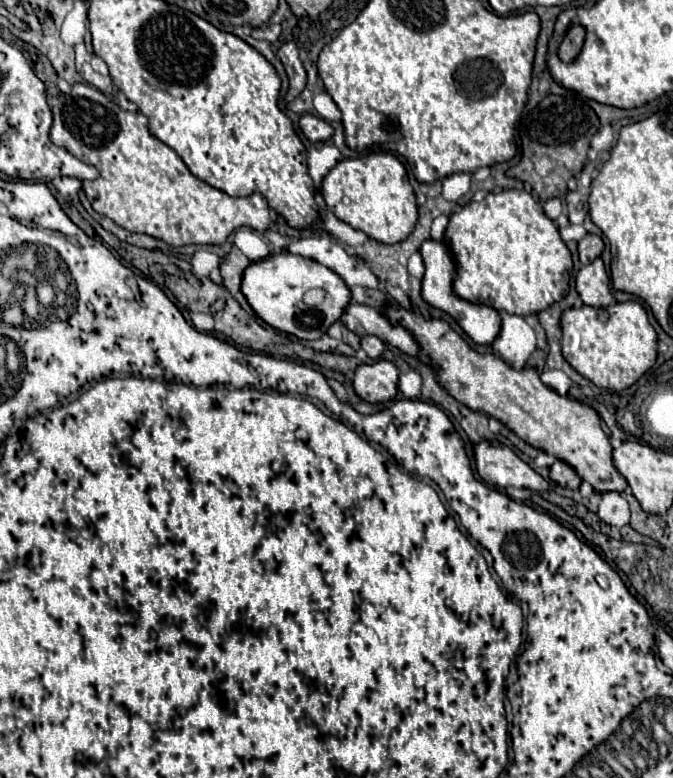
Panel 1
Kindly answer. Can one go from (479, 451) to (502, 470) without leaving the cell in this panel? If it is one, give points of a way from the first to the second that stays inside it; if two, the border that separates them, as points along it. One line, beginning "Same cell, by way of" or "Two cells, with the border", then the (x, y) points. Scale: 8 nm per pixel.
Same cell, by way of (484, 471)

